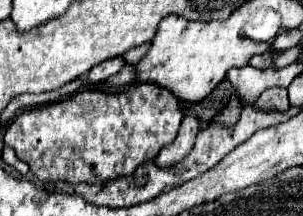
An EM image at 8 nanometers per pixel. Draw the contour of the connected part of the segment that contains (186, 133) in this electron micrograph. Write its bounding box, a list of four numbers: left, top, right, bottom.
[155,116,201,170]

